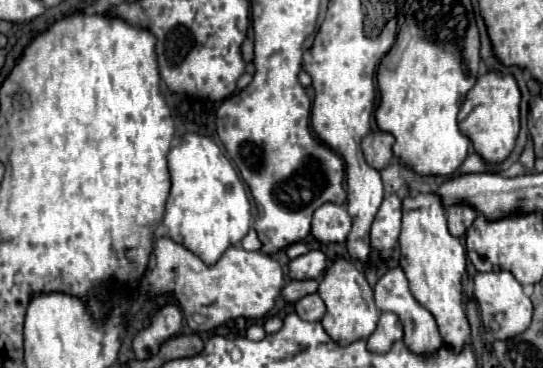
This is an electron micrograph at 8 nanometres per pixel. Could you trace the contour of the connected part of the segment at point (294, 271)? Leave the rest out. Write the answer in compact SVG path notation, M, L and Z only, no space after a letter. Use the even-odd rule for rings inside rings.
M315 249L315 251L309 251L297 259L291 261L289 265L289 275L291 279L319 279L323 275L327 267L327 257L323 251Z

